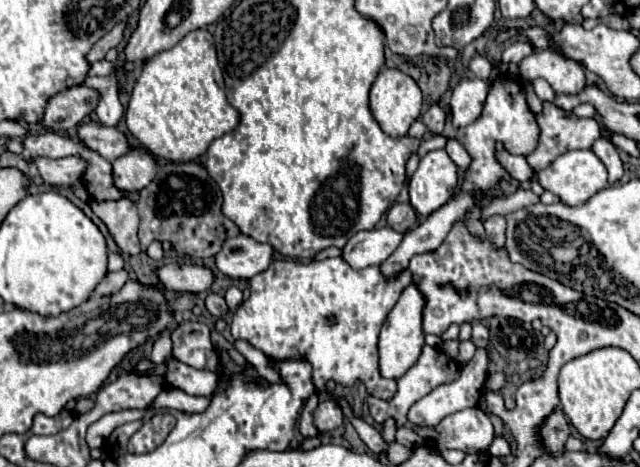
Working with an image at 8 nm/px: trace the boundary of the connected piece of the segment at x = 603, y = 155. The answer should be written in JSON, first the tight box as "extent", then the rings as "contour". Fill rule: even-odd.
{"extent":[592,140,624,186],"contour":[[[596,140],[592,146],[592,152],[604,162],[606,170],[608,170],[608,184],[612,186],[614,182],[618,182],[624,174],[624,166],[622,160],[618,156],[618,148],[610,142],[610,140]]]}

